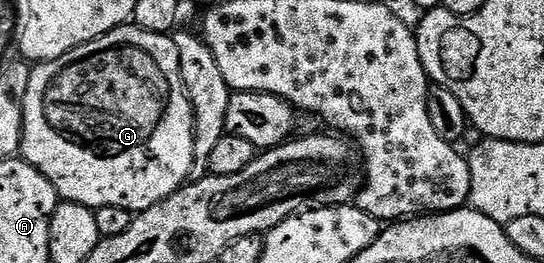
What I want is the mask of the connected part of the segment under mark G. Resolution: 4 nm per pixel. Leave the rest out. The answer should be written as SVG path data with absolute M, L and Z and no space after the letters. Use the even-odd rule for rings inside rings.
M134 25L118 27L108 35L97 37L69 53L65 57L57 57L48 63L40 63L29 77L29 89L23 102L23 142L22 158L29 165L38 169L49 182L55 186L60 200L68 203L79 203L83 207L120 207L132 213L138 213L165 201L173 192L179 190L192 178L191 167L195 161L195 114L191 108L189 97L183 88L179 72L179 54L175 48L175 40L170 34L158 35L142 31Z

